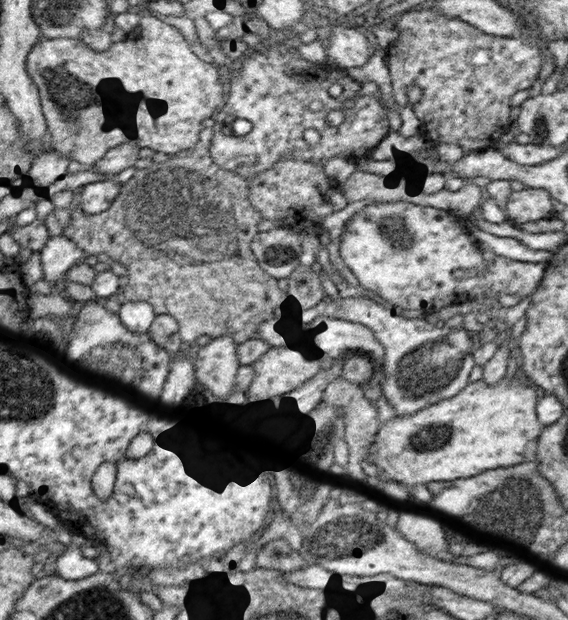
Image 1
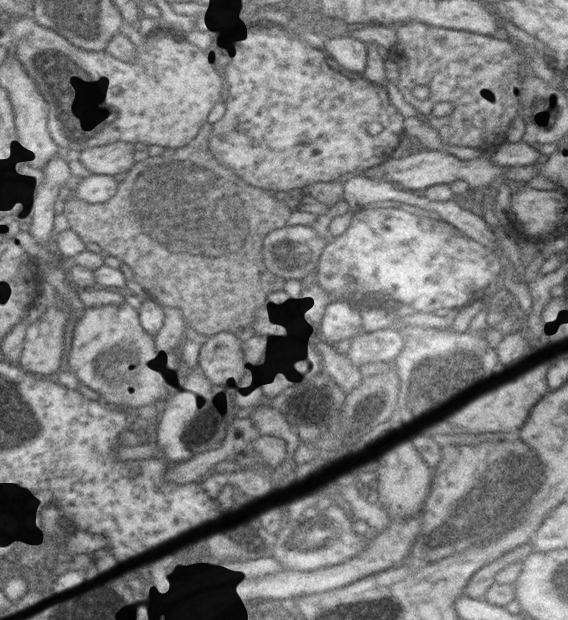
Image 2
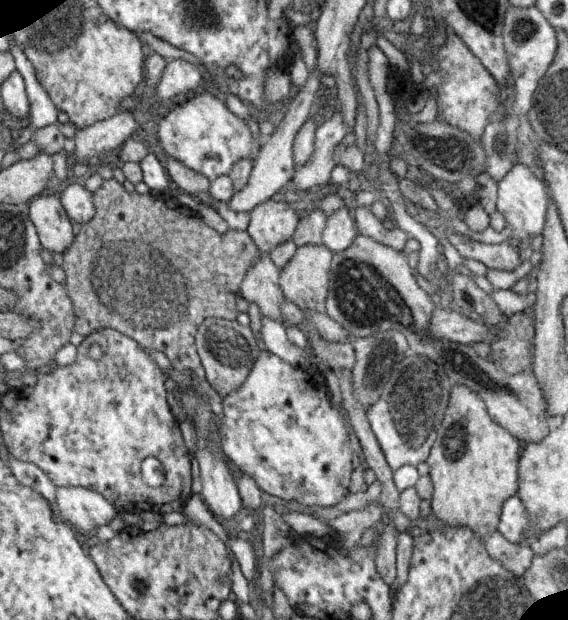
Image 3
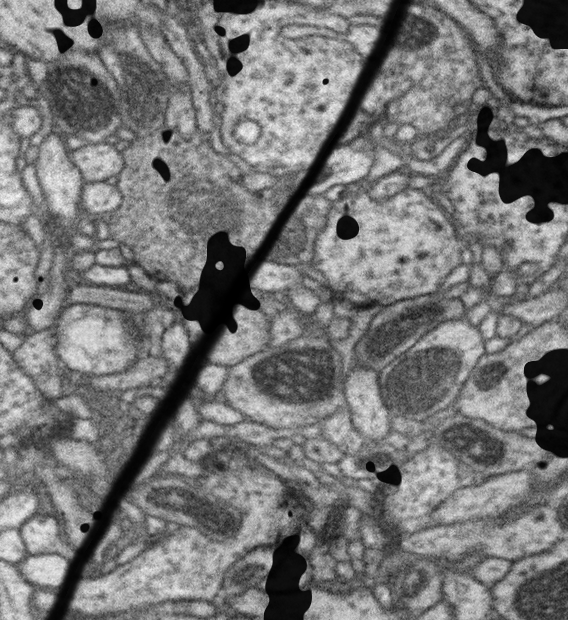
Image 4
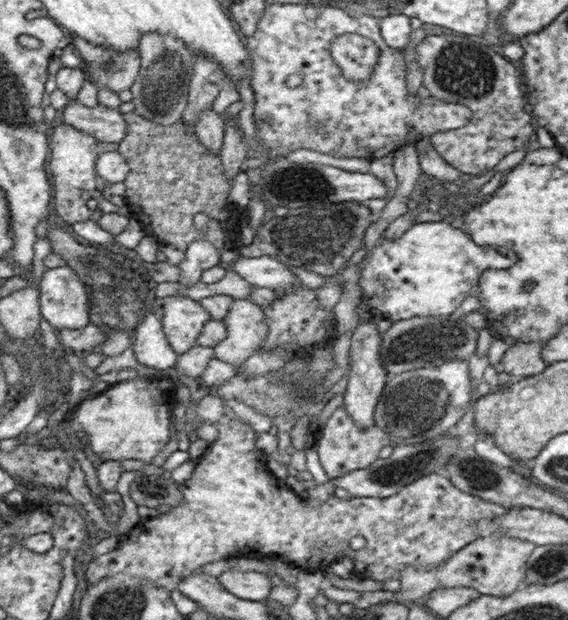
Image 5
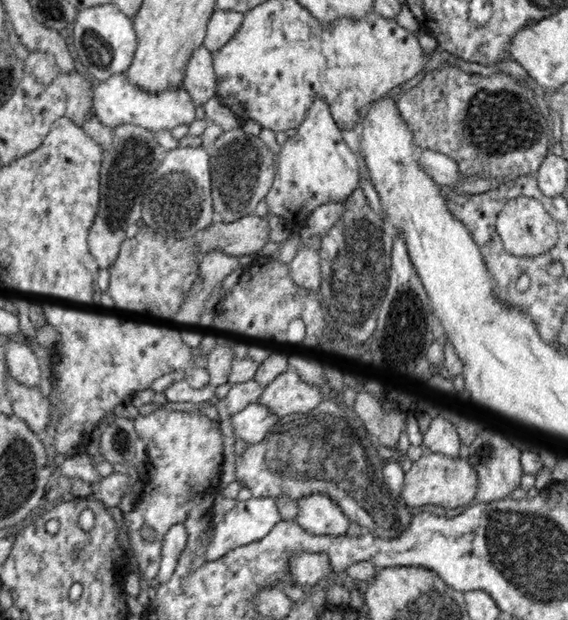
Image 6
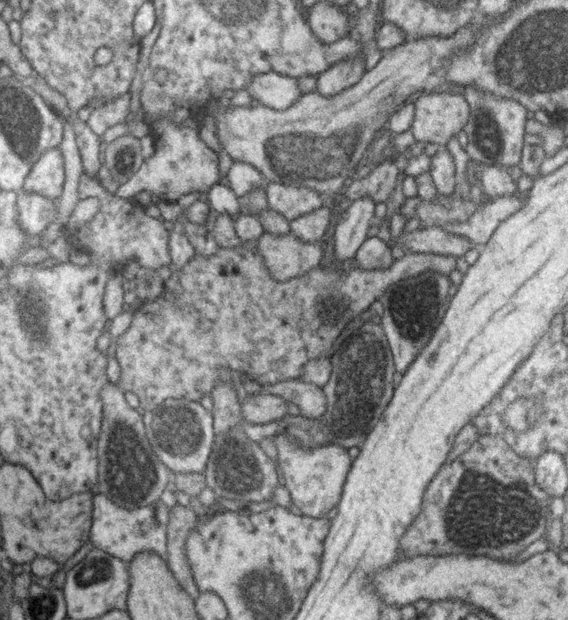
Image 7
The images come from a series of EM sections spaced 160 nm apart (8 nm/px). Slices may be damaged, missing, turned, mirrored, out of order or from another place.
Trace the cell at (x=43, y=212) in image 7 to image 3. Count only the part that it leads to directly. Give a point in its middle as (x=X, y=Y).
(x=522, y=201)

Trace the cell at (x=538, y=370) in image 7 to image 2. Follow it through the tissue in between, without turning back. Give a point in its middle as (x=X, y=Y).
(x=308, y=117)

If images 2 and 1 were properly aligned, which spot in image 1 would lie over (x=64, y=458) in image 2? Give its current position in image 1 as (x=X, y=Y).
(x=68, y=419)

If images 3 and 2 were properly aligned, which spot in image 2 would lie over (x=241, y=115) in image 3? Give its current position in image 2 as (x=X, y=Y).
(x=103, y=389)

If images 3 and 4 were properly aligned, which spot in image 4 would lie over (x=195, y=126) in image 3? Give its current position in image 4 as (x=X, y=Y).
(x=97, y=338)

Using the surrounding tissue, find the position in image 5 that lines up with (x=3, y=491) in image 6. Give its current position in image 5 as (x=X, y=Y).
(x=114, y=607)

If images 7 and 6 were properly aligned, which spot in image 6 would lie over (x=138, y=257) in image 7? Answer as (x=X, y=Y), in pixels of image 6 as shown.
(x=139, y=338)

